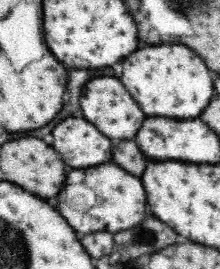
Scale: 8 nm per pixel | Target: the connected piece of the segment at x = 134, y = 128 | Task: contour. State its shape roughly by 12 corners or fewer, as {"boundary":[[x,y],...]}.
{"boundary":[[92,78],[80,106],[112,142],[135,139],[147,120],[116,78]]}

